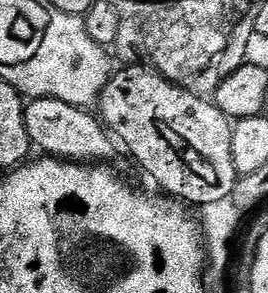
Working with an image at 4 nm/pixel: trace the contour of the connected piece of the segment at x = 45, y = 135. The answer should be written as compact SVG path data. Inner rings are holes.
M33 98L26 105L26 126L31 146L35 150L43 149L41 151L43 154L64 161L109 162L109 157L114 153L115 142L112 140L111 134L104 128L103 122L95 114L94 118L92 114L93 112L69 105L60 99Z

